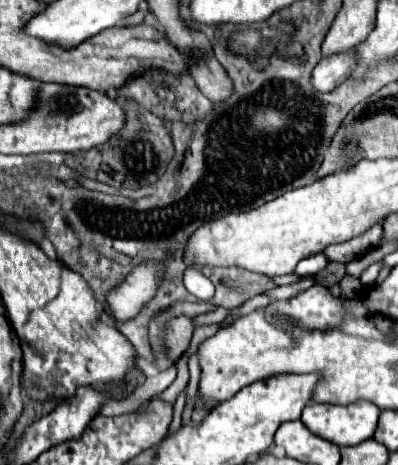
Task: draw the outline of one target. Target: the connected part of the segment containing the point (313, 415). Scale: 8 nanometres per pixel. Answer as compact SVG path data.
M357 401L357 403L345 405L345 407L343 405L341 407L339 405L327 405L327 403L309 403L303 409L301 421L305 423L305 427L311 433L315 433L315 435L319 435L319 437L343 447L343 445L359 445L361 441L371 439L373 433L375 433L375 425L377 425L379 413L381 411L375 409L375 405L371 405L369 401L365 401L365 403Z

